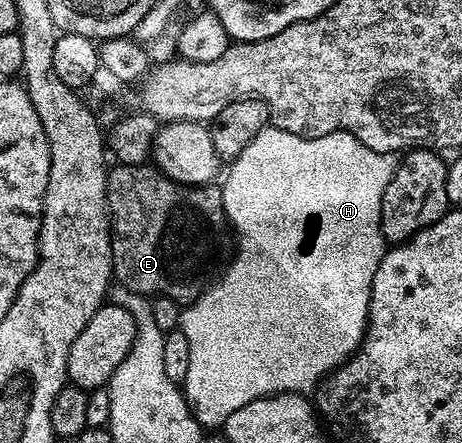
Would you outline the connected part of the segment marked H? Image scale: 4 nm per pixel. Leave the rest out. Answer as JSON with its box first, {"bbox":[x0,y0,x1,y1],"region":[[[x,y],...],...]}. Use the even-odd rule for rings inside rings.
{"bbox":[179,127,400,427],"region":[[[274,127],[263,129],[261,135],[257,135],[257,139],[253,139],[253,143],[249,143],[249,147],[245,147],[245,151],[241,151],[241,155],[230,162],[228,169],[231,170],[228,171],[227,178],[226,173],[222,178],[221,188],[223,210],[227,213],[232,230],[237,234],[237,252],[222,276],[179,314],[179,329],[191,346],[191,366],[181,388],[191,413],[200,426],[222,427],[229,415],[237,411],[237,407],[245,407],[245,403],[253,403],[253,399],[258,397],[270,397],[272,393],[303,393],[306,385],[314,386],[320,379],[338,369],[363,344],[363,334],[367,332],[373,275],[377,275],[377,267],[381,267],[385,252],[383,232],[379,226],[381,203],[385,199],[385,187],[389,187],[389,179],[393,179],[399,163],[400,158],[396,154],[373,151],[373,147],[365,147],[361,139],[346,131],[309,137]]]}

